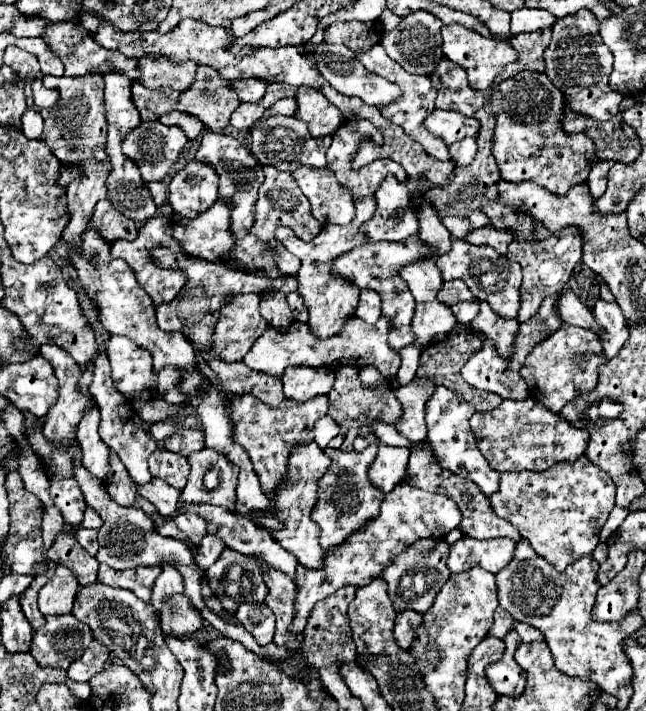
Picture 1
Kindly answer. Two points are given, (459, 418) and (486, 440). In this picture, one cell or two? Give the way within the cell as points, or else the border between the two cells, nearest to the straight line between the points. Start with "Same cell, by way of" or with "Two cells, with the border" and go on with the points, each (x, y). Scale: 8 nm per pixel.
Two cells, with the border (476, 412), (471, 417), (470, 426), (475, 441), (477, 442), (478, 450), (481, 451), (483, 457), (487, 459), (489, 465), (495, 471), (501, 472)

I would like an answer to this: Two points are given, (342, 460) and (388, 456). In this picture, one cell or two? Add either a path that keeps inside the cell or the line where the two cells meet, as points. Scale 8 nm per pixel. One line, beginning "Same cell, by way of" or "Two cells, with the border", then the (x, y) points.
Two cells, with the border (379, 441), (377, 458), (369, 467), (368, 474), (370, 482), (375, 487), (378, 487), (378, 490), (386, 494)

